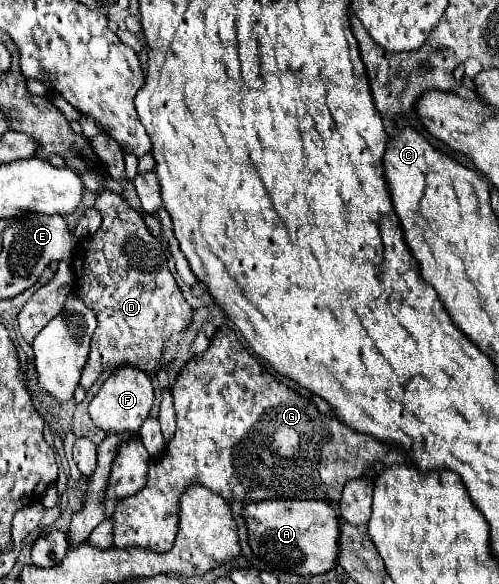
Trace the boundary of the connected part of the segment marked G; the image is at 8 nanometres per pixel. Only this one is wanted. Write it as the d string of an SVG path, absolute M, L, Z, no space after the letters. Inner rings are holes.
M224 325L216 331L216 337L212 339L208 351L200 357L194 357L190 359L182 371L178 373L178 379L176 383L172 385L172 397L174 397L174 411L176 411L176 435L174 439L166 445L164 449L164 455L162 459L156 463L152 461L150 463L150 471L148 471L148 483L146 487L132 495L132 497L126 497L118 503L114 515L112 515L112 521L114 521L114 547L142 547L142 549L150 549L150 551L156 551L156 553L164 553L164 551L170 551L172 549L172 543L174 543L174 537L178 533L178 501L180 501L180 495L184 493L184 489L190 485L190 483L202 483L204 487L208 487L210 491L222 495L226 501L230 499L238 499L240 503L250 503L250 501L258 501L258 499L322 499L322 501L334 501L338 503L340 501L340 495L342 495L342 489L346 485L346 481L350 479L356 479L356 477L362 477L366 467L372 463L372 461L406 461L406 453L400 451L400 447L396 445L388 445L384 447L382 441L374 439L372 435L362 435L350 427L346 427L342 421L338 421L336 417L328 417L328 415L322 415L316 405L308 399L308 397L302 397L298 391L286 387L284 383L276 381L244 347L242 343L238 341L236 333Z

